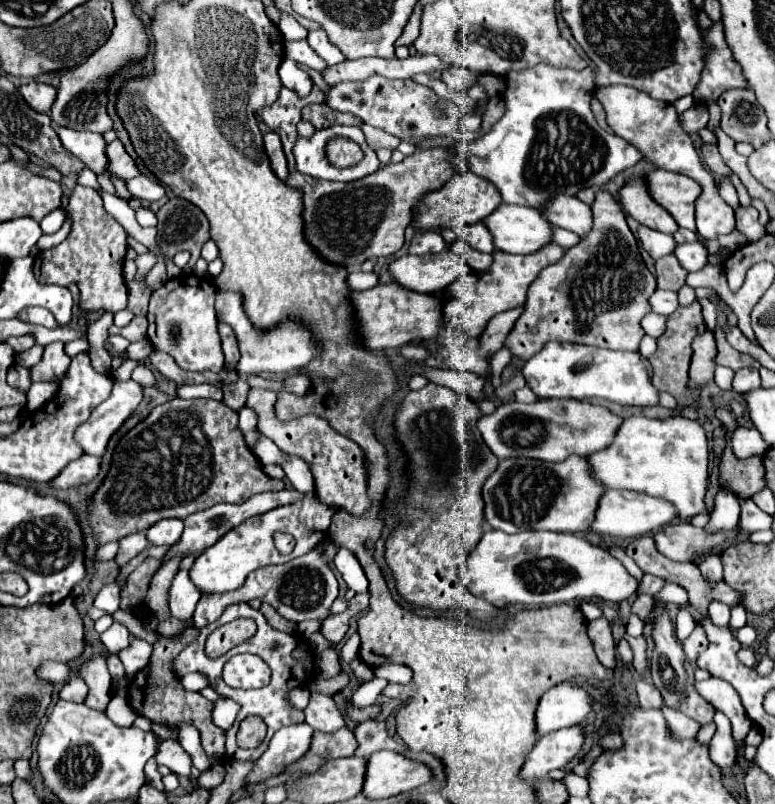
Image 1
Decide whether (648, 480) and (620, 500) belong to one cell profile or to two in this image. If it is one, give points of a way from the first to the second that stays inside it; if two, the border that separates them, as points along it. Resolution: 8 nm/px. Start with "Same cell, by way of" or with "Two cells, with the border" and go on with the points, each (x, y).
Two cells, with the border (606, 489), (630, 490), (638, 493), (643, 493), (646, 495), (656, 496), (662, 499), (667, 499), (667, 502), (672, 502), (677, 507), (679, 521)

